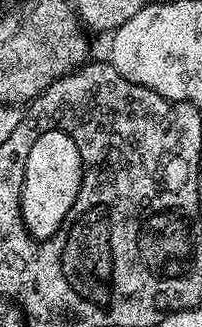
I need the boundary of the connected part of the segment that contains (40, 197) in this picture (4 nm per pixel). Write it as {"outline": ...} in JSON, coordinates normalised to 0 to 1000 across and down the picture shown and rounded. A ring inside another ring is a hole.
{"outline":[[[287,391],[178,416],[119,468],[94,547],[104,547],[99,667],[124,706],[188,740],[252,731],[302,700],[302,682],[332,667],[391,593],[401,566],[391,446],[371,446],[337,404],[302,404]]]}

